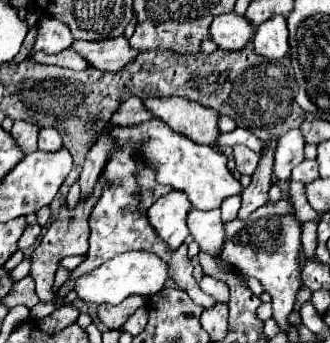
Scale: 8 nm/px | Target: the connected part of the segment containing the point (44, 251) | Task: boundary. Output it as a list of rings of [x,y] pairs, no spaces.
[[[96,183],[92,195],[80,203],[74,211],[68,211],[66,205],[60,209],[60,215],[56,217],[56,221],[52,223],[52,227],[46,231],[46,235],[42,237],[40,245],[36,247],[36,251],[32,253],[32,269],[30,275],[34,277],[36,294],[40,301],[48,302],[54,300],[54,292],[52,290],[54,284],[54,273],[58,269],[58,263],[62,257],[66,255],[84,255],[88,249],[88,235],[90,235],[90,227],[88,227],[88,215],[90,209],[96,201],[96,197],[102,193],[102,189],[106,187],[106,183]]]

